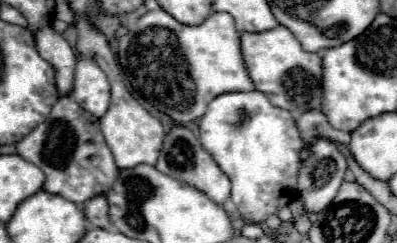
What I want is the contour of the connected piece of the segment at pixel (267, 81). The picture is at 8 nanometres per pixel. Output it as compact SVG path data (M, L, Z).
M277 26L265 32L245 32L241 36L241 56L255 90L263 92L273 106L289 112L317 110L321 104L321 58L305 52L299 40L285 28Z

